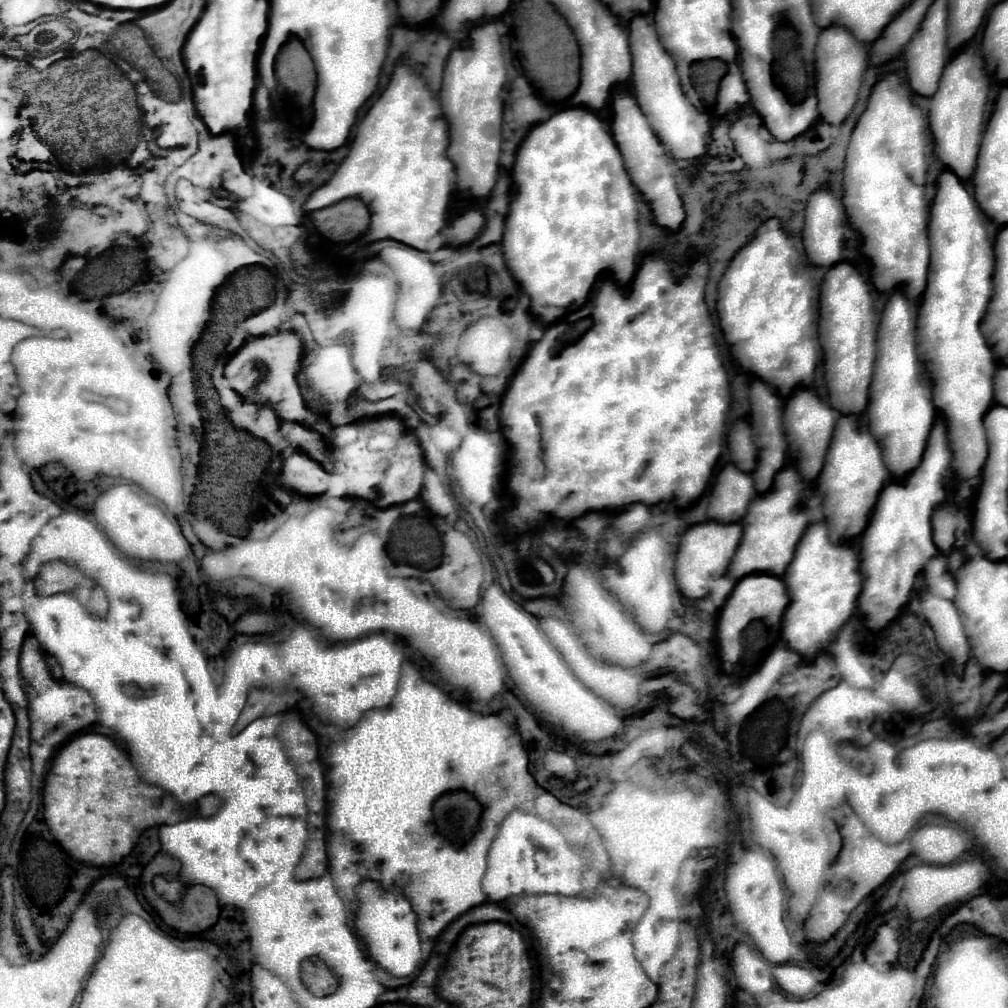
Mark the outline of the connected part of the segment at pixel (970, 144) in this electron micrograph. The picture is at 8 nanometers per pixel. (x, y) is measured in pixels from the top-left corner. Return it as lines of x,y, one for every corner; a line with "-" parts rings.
968,47
964,53
956,53
944,69
940,89
930,99
930,131
934,137
934,151
944,169
952,169
960,181
970,181
976,157
980,149
980,137
984,131
984,107
988,99
988,73
978,53

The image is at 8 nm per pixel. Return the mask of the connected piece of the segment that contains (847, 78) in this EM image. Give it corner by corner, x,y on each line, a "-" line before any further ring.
828,27
820,33
816,45
816,95
820,119
828,125
840,125
852,113
866,71
868,47
862,45
844,27

